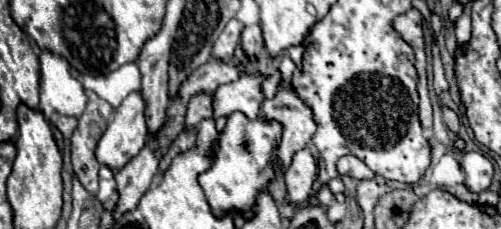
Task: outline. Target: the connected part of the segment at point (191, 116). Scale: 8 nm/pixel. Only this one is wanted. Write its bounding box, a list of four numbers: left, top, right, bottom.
[185,95,213,131]

